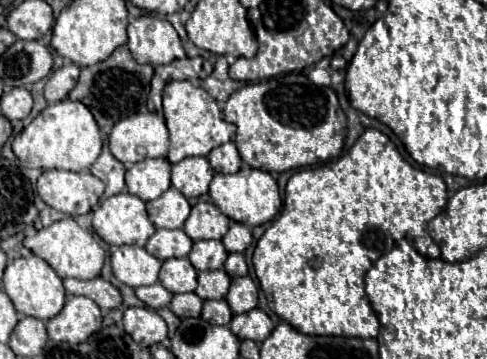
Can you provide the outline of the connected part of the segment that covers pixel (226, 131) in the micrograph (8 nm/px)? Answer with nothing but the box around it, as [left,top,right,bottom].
[163,81,236,164]

